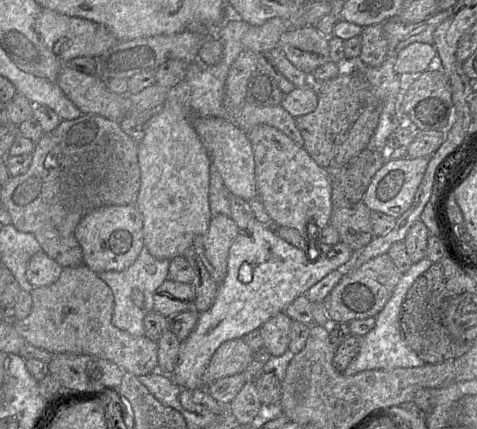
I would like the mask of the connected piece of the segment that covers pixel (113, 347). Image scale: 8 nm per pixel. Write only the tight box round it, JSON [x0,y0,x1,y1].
[13,263,158,376]

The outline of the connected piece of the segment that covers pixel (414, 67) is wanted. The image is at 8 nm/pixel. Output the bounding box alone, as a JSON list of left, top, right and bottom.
[393,42,436,74]

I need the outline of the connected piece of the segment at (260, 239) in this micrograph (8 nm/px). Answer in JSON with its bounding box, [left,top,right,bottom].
[170,218,354,390]

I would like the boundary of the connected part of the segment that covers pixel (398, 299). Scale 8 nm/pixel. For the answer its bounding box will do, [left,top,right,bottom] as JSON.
[343,257,432,376]

